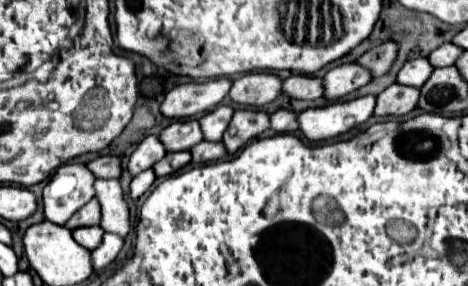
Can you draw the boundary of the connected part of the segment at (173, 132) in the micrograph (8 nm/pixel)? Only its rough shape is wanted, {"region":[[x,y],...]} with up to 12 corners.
{"region":[[195,118],[163,128],[159,140],[167,152],[199,144],[203,134]]}

